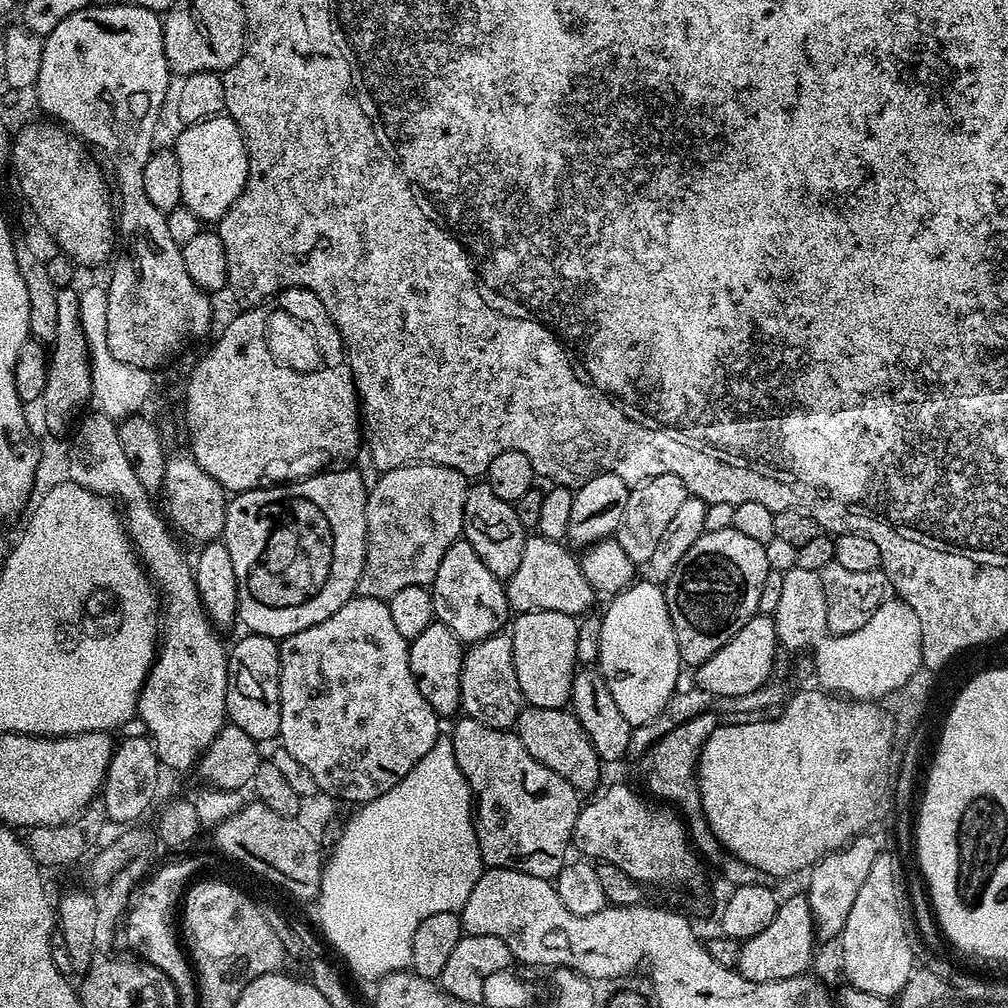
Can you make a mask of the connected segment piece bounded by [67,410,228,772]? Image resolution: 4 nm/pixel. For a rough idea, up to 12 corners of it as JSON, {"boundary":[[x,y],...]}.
{"boundary":[[90,412],[67,479],[118,502],[162,604],[136,710],[161,765],[195,769],[228,715],[226,644],[196,573]]}

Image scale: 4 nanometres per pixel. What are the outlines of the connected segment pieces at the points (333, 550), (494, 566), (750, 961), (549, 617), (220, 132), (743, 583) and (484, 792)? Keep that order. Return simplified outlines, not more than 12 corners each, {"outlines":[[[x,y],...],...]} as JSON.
{"outlines":[[[352,466],[237,492],[238,620],[281,641],[357,595]],[[486,482],[468,489],[462,536],[507,582],[526,529]],[[807,895],[741,943],[750,982],[803,976],[816,944]],[[577,617],[511,621],[514,674],[534,708],[564,708],[578,671]],[[227,114],[179,130],[180,203],[219,222],[248,181]],[[704,531],[663,585],[695,666],[757,615],[764,545]],[[457,719],[480,857],[555,881],[582,807],[515,731]]]}

